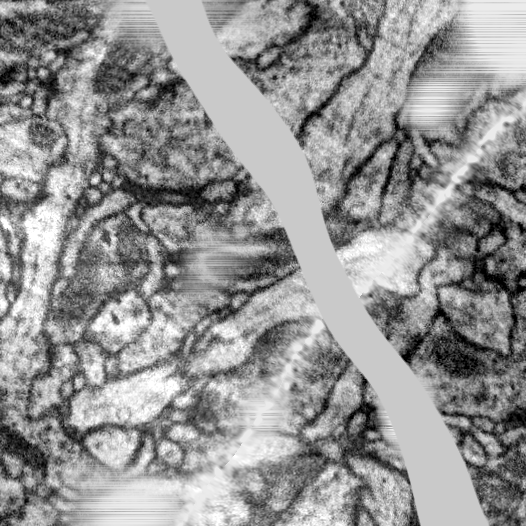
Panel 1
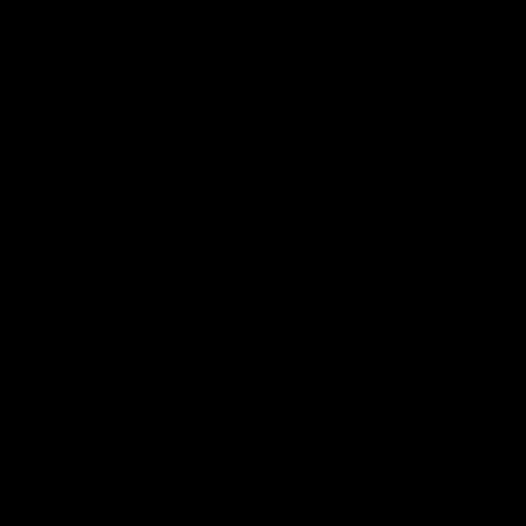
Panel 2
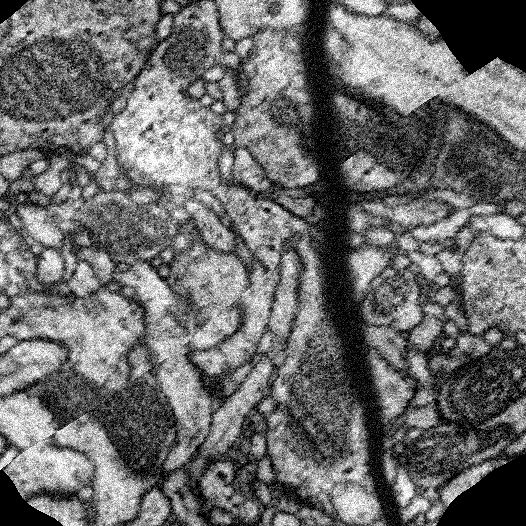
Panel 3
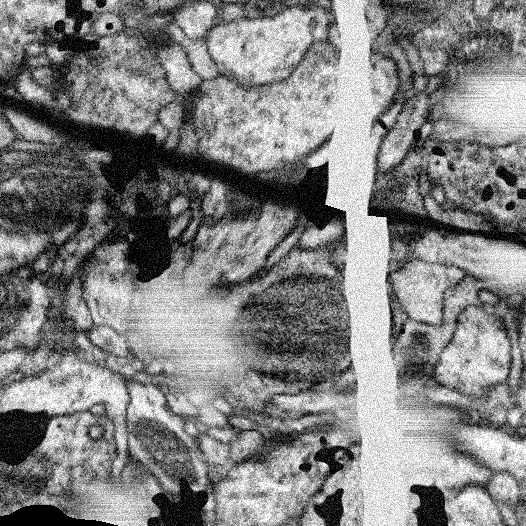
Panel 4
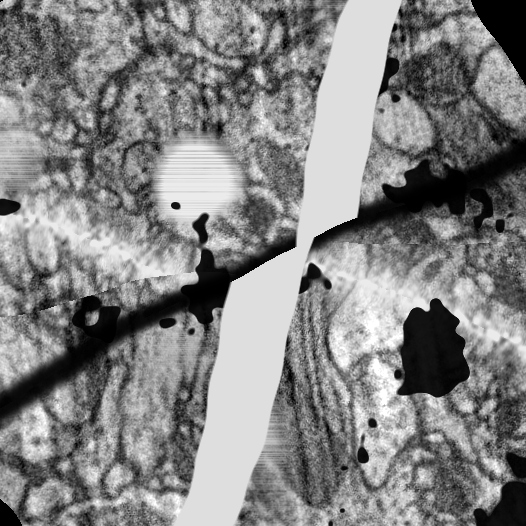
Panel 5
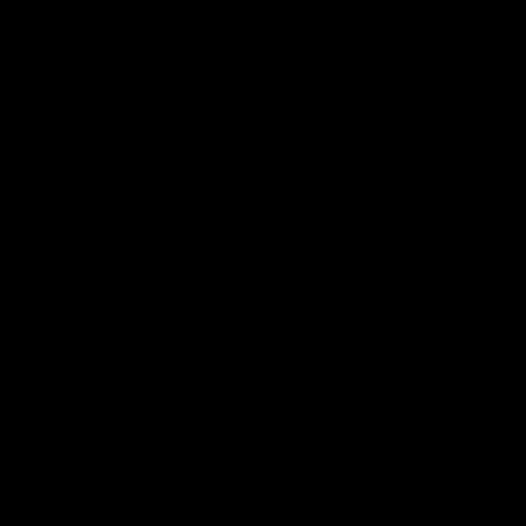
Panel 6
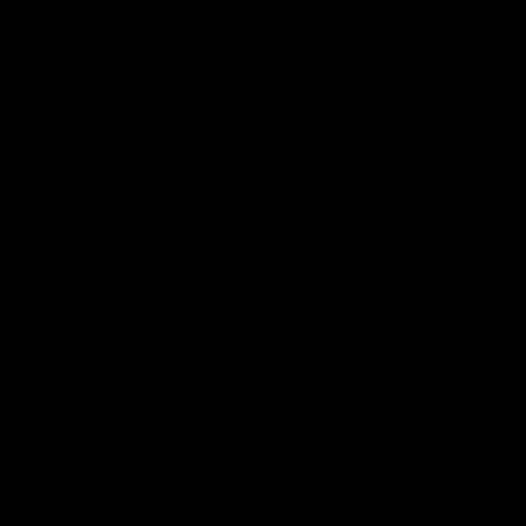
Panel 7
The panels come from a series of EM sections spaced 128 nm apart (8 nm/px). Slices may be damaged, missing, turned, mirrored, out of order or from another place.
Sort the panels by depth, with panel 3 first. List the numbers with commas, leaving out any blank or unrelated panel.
3, 5, 1, 4

